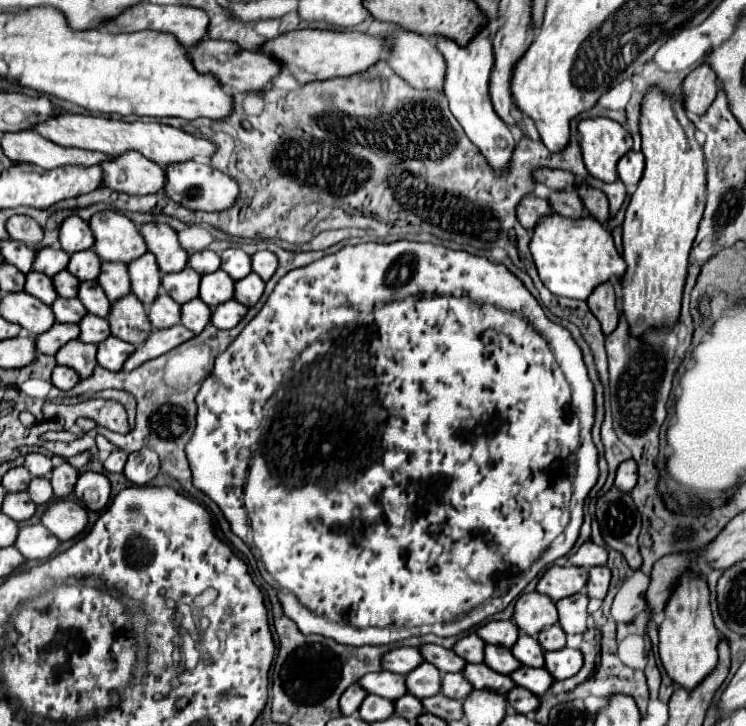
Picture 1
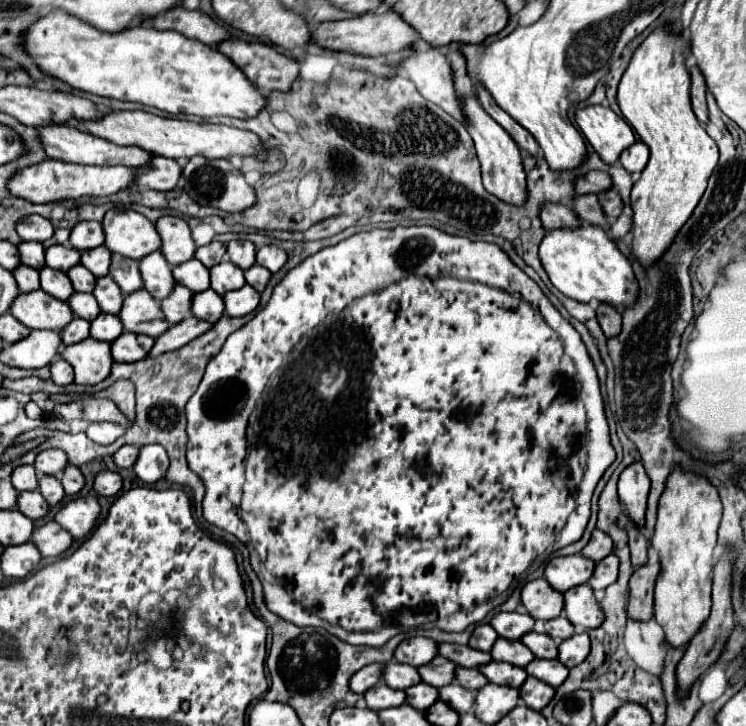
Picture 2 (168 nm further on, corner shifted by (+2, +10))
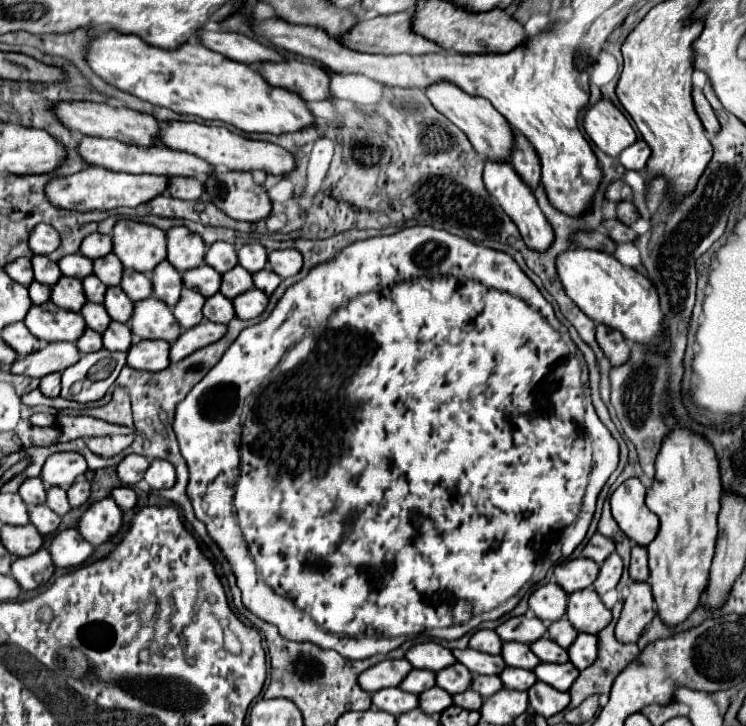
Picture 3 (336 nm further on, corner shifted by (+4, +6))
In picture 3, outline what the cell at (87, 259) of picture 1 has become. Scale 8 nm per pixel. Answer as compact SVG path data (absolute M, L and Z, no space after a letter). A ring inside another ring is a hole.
M109 253L105 257L99 257L93 261L95 265L95 275L107 285L107 287L117 287L121 285L121 277L123 277L123 265L121 261L117 261L117 255Z

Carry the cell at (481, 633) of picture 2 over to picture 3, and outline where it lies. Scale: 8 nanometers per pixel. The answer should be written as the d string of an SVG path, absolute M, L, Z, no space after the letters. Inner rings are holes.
M481 629L477 631L471 641L469 641L469 647L471 649L477 649L477 651L483 651L483 653L491 653L491 655L497 655L501 653L501 637L497 637L495 631L489 631L489 629Z

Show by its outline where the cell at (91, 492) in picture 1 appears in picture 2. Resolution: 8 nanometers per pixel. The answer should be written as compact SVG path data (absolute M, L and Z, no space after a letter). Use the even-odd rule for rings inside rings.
M99 471L93 481L95 493L105 495L105 497L117 495L121 491L121 485L123 485L123 481L121 481L119 473L115 473L115 471Z

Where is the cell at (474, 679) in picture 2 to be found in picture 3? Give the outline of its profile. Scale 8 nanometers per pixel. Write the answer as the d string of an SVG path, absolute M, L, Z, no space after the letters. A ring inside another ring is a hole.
M491 675L491 677L473 677L473 689L477 693L481 693L483 697L491 697L499 689L503 689L501 677L497 677L497 675Z

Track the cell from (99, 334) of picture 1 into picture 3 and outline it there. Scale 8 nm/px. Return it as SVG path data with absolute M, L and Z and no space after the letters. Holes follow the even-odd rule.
M111 321L109 329L103 333L103 345L109 351L123 351L123 353L127 353L129 347L133 345L133 333L131 333L129 325Z

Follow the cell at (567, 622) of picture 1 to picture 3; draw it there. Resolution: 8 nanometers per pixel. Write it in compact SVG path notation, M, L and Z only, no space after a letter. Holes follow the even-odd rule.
M583 589L569 595L567 619L577 631L599 633L611 623L611 611L593 589Z

